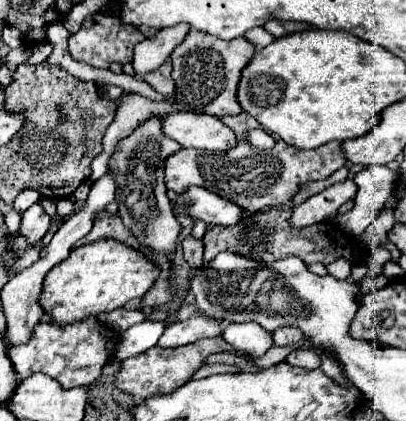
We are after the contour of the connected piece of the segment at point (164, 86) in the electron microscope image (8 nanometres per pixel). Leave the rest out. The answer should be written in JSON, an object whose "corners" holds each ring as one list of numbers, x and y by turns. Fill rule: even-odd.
{"corners":[[164,63,160,67,160,71,154,71,146,77,146,83,152,85,158,93,162,93,164,97,172,97,174,95,174,79,172,79,172,65]]}

